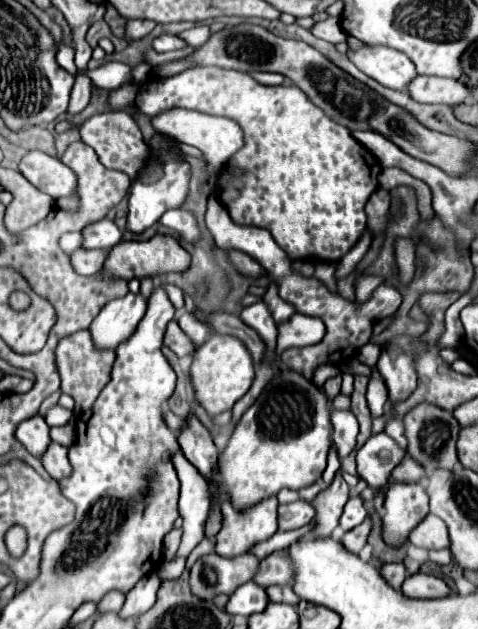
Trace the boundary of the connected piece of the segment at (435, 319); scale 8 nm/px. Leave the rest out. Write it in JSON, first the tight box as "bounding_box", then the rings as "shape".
{"bounding_box":[420,292,458,342],"shape":[[[424,292],[420,296],[420,306],[424,308],[424,312],[430,318],[430,328],[424,334],[424,338],[428,342],[436,342],[440,332],[444,332],[444,312],[446,308],[458,298],[458,292],[450,292],[450,294],[432,294],[432,292]]]}

